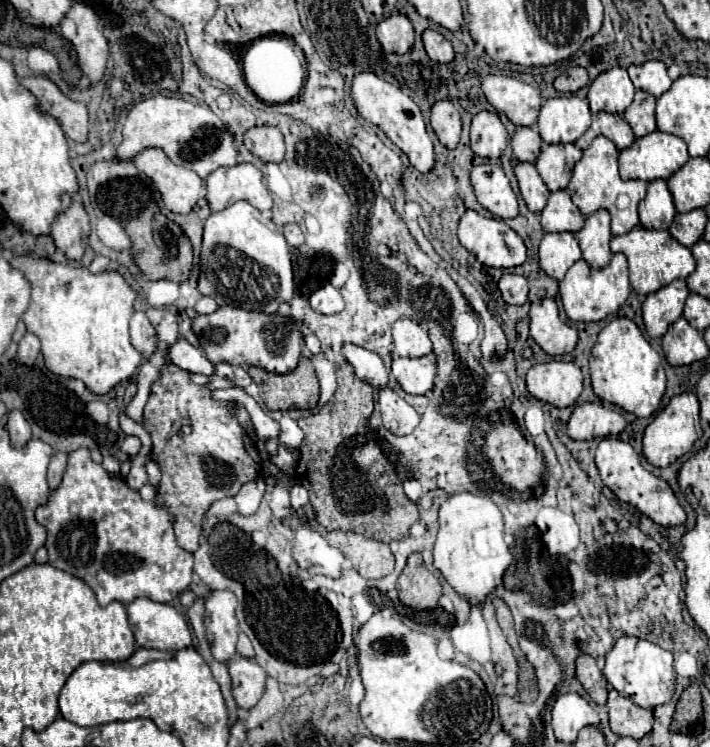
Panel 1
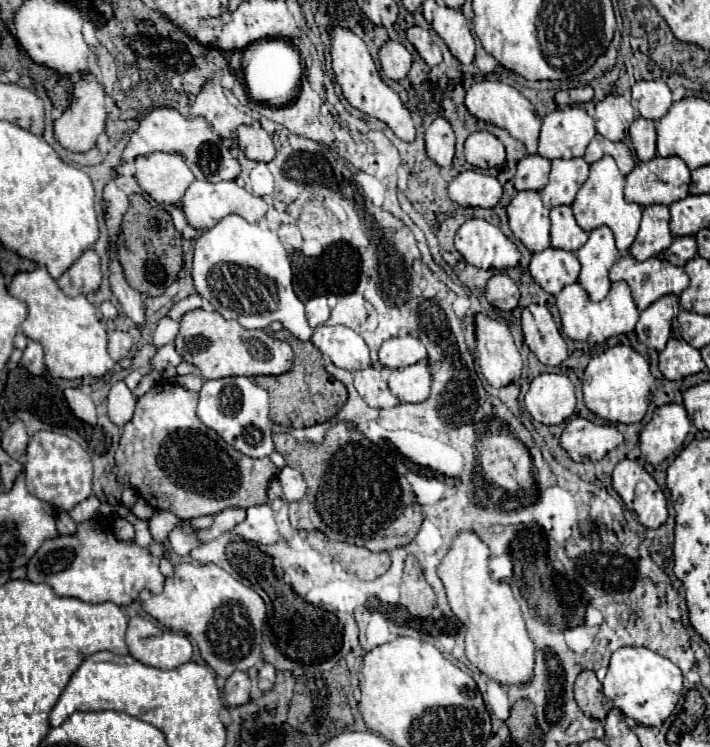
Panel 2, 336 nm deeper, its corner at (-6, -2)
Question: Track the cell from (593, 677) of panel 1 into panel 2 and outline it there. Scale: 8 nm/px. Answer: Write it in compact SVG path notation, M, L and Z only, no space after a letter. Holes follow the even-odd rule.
M593 671L579 673L575 681L575 701L587 717L599 721L603 721L607 717L607 711L611 709L611 703L603 695L603 687Z

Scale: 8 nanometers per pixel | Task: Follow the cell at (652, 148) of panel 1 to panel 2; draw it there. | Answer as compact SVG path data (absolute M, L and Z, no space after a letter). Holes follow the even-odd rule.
M653 157L645 163L639 163L629 175L625 185L625 201L637 203L641 207L649 205L671 205L683 197L687 197L687 189L691 183L691 171L679 157Z

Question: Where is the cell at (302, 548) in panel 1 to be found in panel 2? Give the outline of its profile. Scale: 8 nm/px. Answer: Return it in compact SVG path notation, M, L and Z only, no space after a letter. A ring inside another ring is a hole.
M269 503L247 509L245 519L239 525L235 525L231 529L231 533L243 537L245 541L265 543L265 545L271 545L271 543L275 543L281 537L277 527L275 527L273 511L271 511Z

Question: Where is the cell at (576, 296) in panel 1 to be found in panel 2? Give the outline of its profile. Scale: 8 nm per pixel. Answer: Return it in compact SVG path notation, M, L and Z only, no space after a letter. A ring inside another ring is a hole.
M617 281L611 285L611 291L609 295L599 301L599 303L593 303L589 301L587 293L583 291L583 287L579 283L573 283L573 285L565 285L561 289L561 293L557 295L557 309L559 309L559 315L561 315L561 325L563 325L563 333L569 337L569 339L575 339L575 341L587 341L587 343L603 343L607 341L609 337L615 337L615 335L623 335L623 333L629 333L635 329L635 323L639 319L639 309L635 307L635 301L631 297L631 291L627 287L625 281Z

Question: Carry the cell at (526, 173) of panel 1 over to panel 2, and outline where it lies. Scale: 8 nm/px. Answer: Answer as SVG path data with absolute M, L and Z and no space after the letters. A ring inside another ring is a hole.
M519 191L507 207L507 217L513 235L531 253L541 253L551 247L549 209L543 205L537 191Z

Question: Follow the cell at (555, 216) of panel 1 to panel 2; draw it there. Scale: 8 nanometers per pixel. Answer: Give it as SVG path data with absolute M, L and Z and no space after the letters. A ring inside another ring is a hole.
M559 205L551 209L551 247L575 253L587 239L589 233L575 223L571 207Z

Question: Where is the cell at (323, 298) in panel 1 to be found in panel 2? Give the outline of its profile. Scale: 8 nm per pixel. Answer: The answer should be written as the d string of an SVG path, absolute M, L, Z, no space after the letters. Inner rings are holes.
M313 297L305 303L305 311L307 311L307 321L311 327L319 327L329 319L329 305L327 305L327 297Z

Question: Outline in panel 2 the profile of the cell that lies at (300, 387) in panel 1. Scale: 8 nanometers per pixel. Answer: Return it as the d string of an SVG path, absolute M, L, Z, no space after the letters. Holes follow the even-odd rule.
M281 329L273 337L281 339L281 341L287 341L293 347L295 359L293 359L293 367L289 371L281 373L281 375L253 377L255 385L263 387L269 393L269 403L271 403L269 417L271 417L271 421L279 423L279 425L285 425L285 427L311 427L315 423L325 423L331 417L335 417L337 411L347 401L347 389L341 381L333 379L325 371L323 357L321 357L319 349L315 349L315 345L311 341L301 343L299 339L295 339L285 329Z

